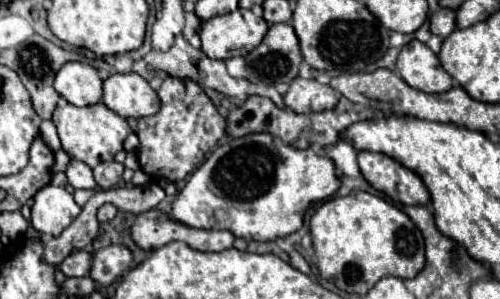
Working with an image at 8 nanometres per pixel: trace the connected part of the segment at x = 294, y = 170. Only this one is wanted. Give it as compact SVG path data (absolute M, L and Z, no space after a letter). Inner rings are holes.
M251 133L221 143L207 157L207 161L197 171L193 171L187 185L173 201L169 217L195 229L227 229L235 237L243 237L245 241L275 241L301 229L309 203L331 197L339 189L339 185L341 181L335 175L333 163L325 157L315 155L313 149L293 149L289 145L283 145L269 133Z

